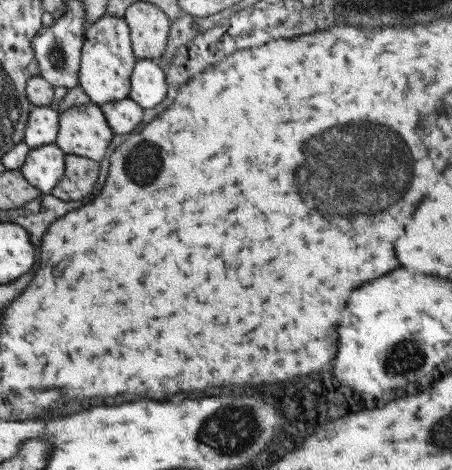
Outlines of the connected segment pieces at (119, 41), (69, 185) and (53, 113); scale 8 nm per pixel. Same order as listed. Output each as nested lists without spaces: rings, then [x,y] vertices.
[[[102,16],[87,27],[81,50],[79,86],[94,105],[116,102],[130,94],[131,74],[137,62],[131,47],[130,30],[124,18]]]
[[[65,154],[64,160],[66,172],[50,193],[66,202],[80,201],[92,194],[101,172],[99,161],[68,154]]]
[[[32,106],[28,116],[24,142],[31,148],[54,144],[58,134],[59,113],[50,106]]]

